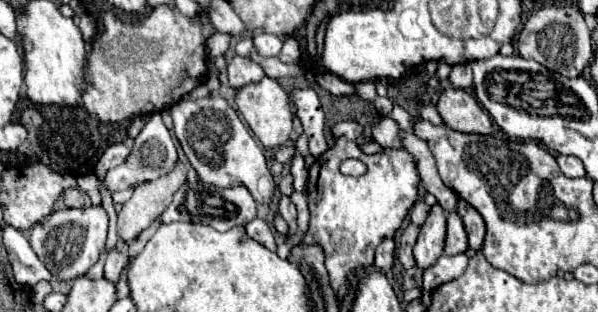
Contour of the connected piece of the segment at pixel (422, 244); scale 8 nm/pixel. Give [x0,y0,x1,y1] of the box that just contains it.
[415,204,447,268]

